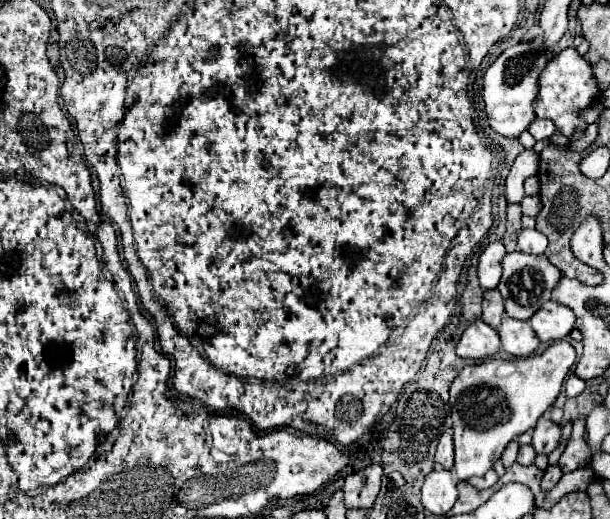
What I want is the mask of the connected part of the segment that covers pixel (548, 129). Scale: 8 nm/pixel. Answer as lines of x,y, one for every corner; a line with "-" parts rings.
537,117
529,125
529,133
539,141
539,139
545,139
545,137
551,137
555,133
555,125
553,125
553,121
545,121
545,119

